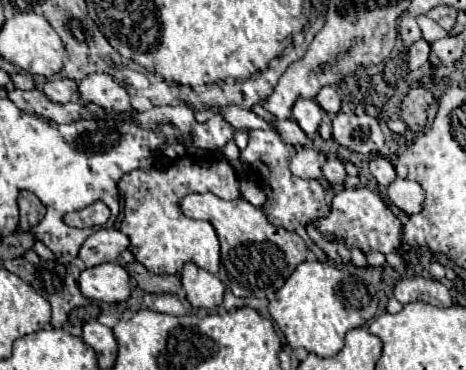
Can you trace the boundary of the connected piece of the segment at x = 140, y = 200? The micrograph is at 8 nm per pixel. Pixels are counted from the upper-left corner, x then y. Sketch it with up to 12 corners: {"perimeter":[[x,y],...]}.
{"perimeter":[[226,160],[120,178],[120,232],[154,274],[218,272],[212,224],[180,200],[240,196]]}

